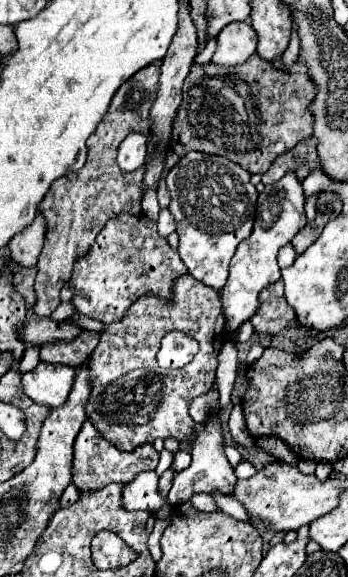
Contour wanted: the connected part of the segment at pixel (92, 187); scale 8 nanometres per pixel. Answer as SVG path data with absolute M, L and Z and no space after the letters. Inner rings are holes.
M151 63L145 69L137 71L133 79L129 79L119 87L109 107L109 115L105 115L97 131L89 137L87 163L79 171L53 181L49 195L45 195L45 199L41 201L39 211L47 219L47 235L37 263L39 269L35 279L37 303L33 305L33 311L37 315L51 315L53 309L61 303L59 293L71 277L75 259L85 255L85 251L89 251L93 239L97 237L97 233L101 231L107 219L119 215L121 211L127 211L131 215L141 215L143 177L125 177L125 173L115 163L115 155L119 143L129 133L149 135L149 127L151 127L149 109L155 99L157 79L159 79L159 63Z

